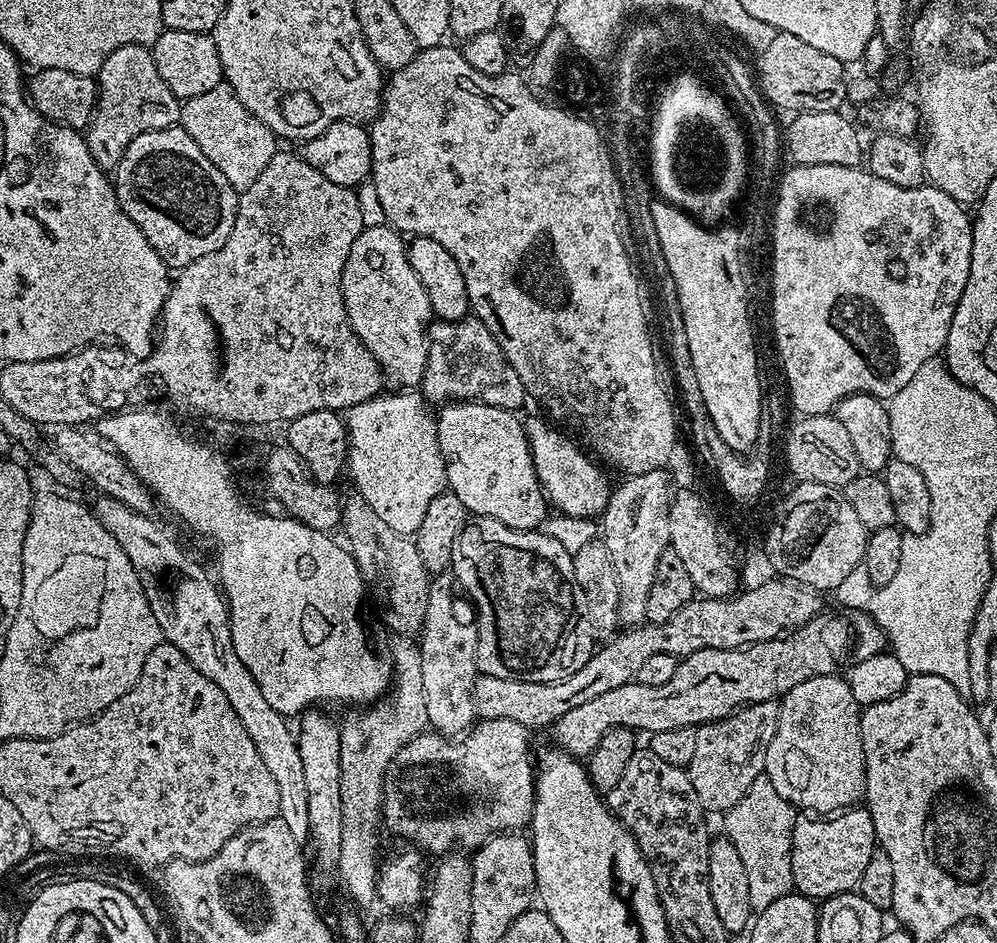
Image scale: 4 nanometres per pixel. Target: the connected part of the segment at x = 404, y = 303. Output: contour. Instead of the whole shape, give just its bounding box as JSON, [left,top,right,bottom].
[342,223,434,389]

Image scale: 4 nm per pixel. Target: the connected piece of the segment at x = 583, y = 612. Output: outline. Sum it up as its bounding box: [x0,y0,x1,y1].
[450,516,594,682]

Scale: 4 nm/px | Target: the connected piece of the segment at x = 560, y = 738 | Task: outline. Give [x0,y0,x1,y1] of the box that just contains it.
[554,610,886,758]

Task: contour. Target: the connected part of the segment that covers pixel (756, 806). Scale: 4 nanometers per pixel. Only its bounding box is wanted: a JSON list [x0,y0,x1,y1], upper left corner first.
[723,774,797,909]

